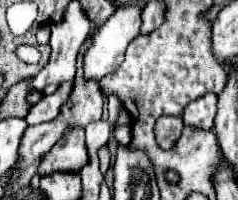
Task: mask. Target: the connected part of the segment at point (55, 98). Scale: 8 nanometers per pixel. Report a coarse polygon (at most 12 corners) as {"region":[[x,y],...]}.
{"region":[[73,81],[63,83],[53,95],[43,95],[29,109],[27,125],[55,119],[69,99]]}

